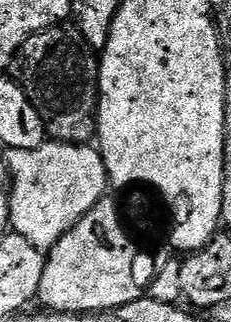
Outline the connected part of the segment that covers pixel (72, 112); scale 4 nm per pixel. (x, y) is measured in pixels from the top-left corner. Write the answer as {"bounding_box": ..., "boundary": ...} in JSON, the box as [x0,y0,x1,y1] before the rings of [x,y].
{"bounding_box":[19,26,99,142],"boundary":[[[69,26],[46,28],[44,32],[38,32],[23,45],[20,55],[25,56],[25,61],[21,64],[19,83],[29,101],[35,106],[37,113],[41,115],[41,121],[45,123],[48,135],[54,141],[85,142],[95,132],[97,97],[99,95],[97,87],[98,69],[95,67],[94,57],[93,60],[89,57],[88,50],[90,51],[90,49],[80,31],[74,30],[72,27],[70,27],[71,29],[65,27]]]}

